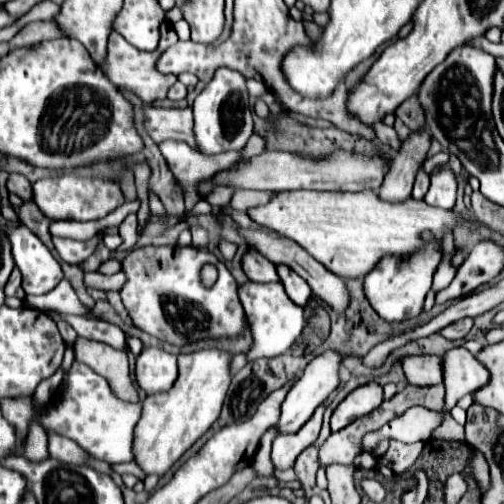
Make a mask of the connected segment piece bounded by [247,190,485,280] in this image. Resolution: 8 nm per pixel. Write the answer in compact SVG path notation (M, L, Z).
M293 190L279 192L269 204L251 208L249 218L261 226L279 232L285 238L295 240L313 258L325 262L341 278L363 278L375 268L385 256L413 256L423 250L423 234L431 234L437 244L441 244L447 230L459 226L467 230L479 230L485 224L479 220L469 220L453 210L441 210L427 206L423 200L391 206L381 202L375 192L311 192Z

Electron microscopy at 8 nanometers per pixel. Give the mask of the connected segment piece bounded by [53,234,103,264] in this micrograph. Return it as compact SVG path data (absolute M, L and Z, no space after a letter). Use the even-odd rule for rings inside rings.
M103 234L95 236L91 240L85 240L85 242L69 240L69 238L53 238L53 244L55 244L55 250L59 252L61 260L65 260L69 264L81 264L83 260L87 260L93 254L99 238L103 238Z

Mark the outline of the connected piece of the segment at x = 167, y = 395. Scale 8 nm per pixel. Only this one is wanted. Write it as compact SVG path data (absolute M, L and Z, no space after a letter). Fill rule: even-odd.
M201 348L191 354L179 354L179 378L167 392L147 396L143 414L137 422L137 464L147 474L163 476L211 424L219 418L221 406L231 384L233 354L219 348Z

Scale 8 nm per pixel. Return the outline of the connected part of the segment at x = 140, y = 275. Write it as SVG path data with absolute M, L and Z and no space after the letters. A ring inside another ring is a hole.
M143 246L131 250L121 260L127 282L121 290L123 304L133 324L159 340L185 346L201 338L235 336L245 326L243 306L237 296L237 282L227 266L209 250L193 246ZM205 264L213 264L219 278L213 286L205 286L201 270Z

